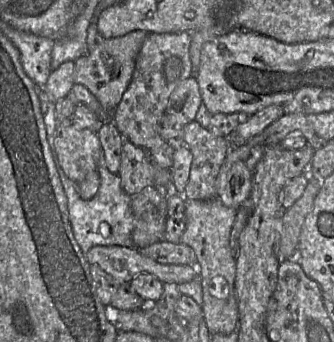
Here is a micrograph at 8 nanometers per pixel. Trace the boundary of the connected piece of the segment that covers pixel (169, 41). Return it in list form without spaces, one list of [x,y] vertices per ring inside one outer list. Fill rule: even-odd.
[[[148,33],[137,55],[135,69],[129,86],[110,118],[124,141],[144,149],[153,163],[161,169],[171,170],[174,150],[160,135],[159,123],[174,90],[184,80],[193,76],[189,55],[191,33]]]

